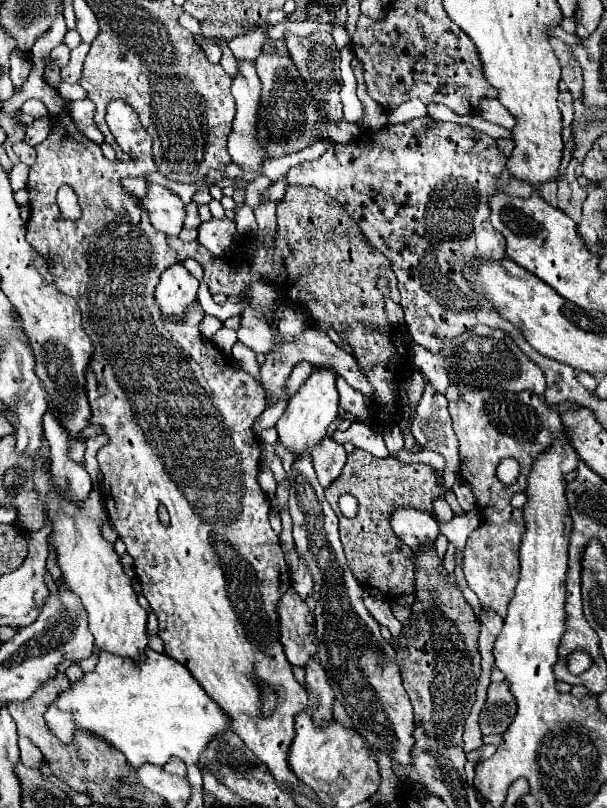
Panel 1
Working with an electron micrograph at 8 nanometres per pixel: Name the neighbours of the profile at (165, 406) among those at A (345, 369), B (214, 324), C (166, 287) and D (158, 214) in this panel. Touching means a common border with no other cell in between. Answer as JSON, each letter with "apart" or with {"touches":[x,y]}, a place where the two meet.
{"A":{"touches":[265,391]},"B":{"touches":[200,331]},"C":{"touches":[157,302]},"D":{"touches":[149,218]}}

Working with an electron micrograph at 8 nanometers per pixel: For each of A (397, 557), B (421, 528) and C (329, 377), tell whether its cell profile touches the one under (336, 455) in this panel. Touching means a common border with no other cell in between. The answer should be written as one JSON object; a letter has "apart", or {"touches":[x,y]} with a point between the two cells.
{"A":{"touches":[339,474]},"B":"apart","C":{"touches":[319,444]}}

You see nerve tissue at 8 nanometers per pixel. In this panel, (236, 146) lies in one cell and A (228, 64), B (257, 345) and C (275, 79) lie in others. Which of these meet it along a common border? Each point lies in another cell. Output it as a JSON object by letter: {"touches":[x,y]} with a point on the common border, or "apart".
{"A":{"touches":[238,69]},"B":"apart","C":{"touches":[257,110]}}

